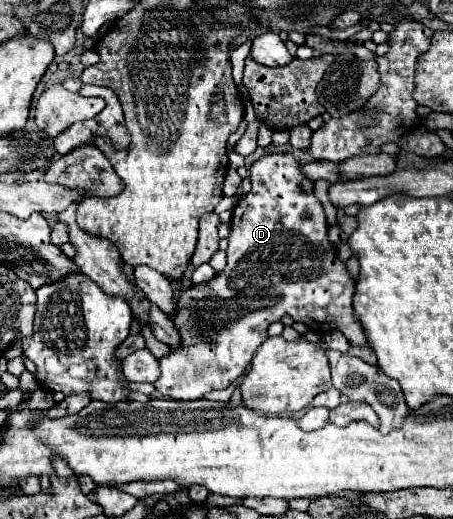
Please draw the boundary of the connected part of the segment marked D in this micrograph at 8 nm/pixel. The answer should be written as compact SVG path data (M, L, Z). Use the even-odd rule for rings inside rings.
M273 153L273 155L263 155L261 159L257 159L251 169L249 169L249 179L253 189L237 203L237 207L233 209L233 219L231 219L231 233L229 233L229 247L227 247L227 269L221 271L219 275L213 277L213 281L209 283L201 283L201 285L193 285L191 289L187 289L181 299L177 301L177 313L173 315L173 323L177 327L177 331L183 337L183 343L177 351L173 351L173 355L159 359L161 363L161 377L155 381L155 389L171 399L179 399L179 401L193 401L193 399L201 399L205 393L213 391L213 389L227 389L239 375L243 375L247 363L253 359L255 351L259 349L259 345L267 339L267 327L273 321L279 321L285 313L293 317L293 321L301 321L305 323L311 331L321 333L323 327L331 329L335 325L335 329L339 329L351 345L367 345L367 335L363 331L363 325L359 321L353 321L353 293L355 293L355 279L349 275L345 263L337 257L335 247L329 243L327 239L327 221L325 221L325 213L323 207L319 203L319 199L313 195L313 181L301 173L301 163L299 157L291 155L291 153Z

